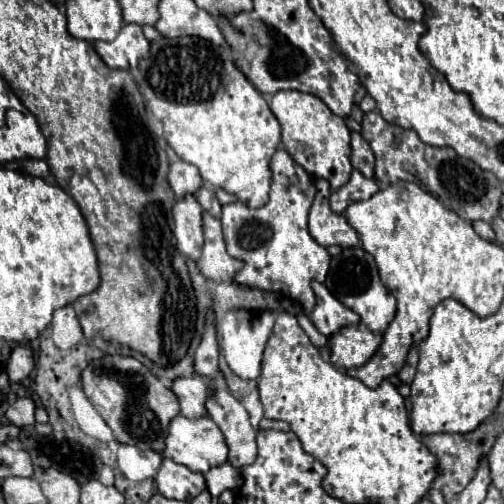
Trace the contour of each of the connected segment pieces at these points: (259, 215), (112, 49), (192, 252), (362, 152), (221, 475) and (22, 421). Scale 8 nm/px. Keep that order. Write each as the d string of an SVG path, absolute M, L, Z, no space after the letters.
M278 148L272 156L270 170L274 174L274 182L266 206L256 210L244 206L242 202L222 206L220 222L226 250L232 258L244 262L244 268L234 276L234 282L264 292L280 292L300 304L304 314L310 314L316 304L310 284L312 280L324 282L330 266L330 254L310 236L306 222L316 186L312 176L306 174L302 166L296 166L290 154L282 148Z
M124 24L116 40L112 42L89 42L100 58L110 68L126 68L134 70L140 62L140 58L148 56L150 44L142 34L142 28L138 24Z
M192 194L176 202L174 224L176 224L174 236L176 236L178 252L196 262L202 252L204 236L202 236L202 210Z
M352 132L352 154L350 154L354 170L362 172L366 178L374 178L374 152L368 142L360 136L360 132Z
M228 462L210 468L204 476L206 476L206 486L212 496L220 496L224 490L236 490L242 486L240 472Z
M18 398L14 404L8 406L6 418L16 426L34 426L34 410L36 404L32 398Z

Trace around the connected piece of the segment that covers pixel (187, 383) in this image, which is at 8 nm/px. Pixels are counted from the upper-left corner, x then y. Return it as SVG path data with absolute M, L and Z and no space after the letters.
M200 376L176 378L172 382L172 392L178 396L180 414L184 414L186 418L200 418L200 414L206 414L204 402L210 388L204 382L204 378Z

